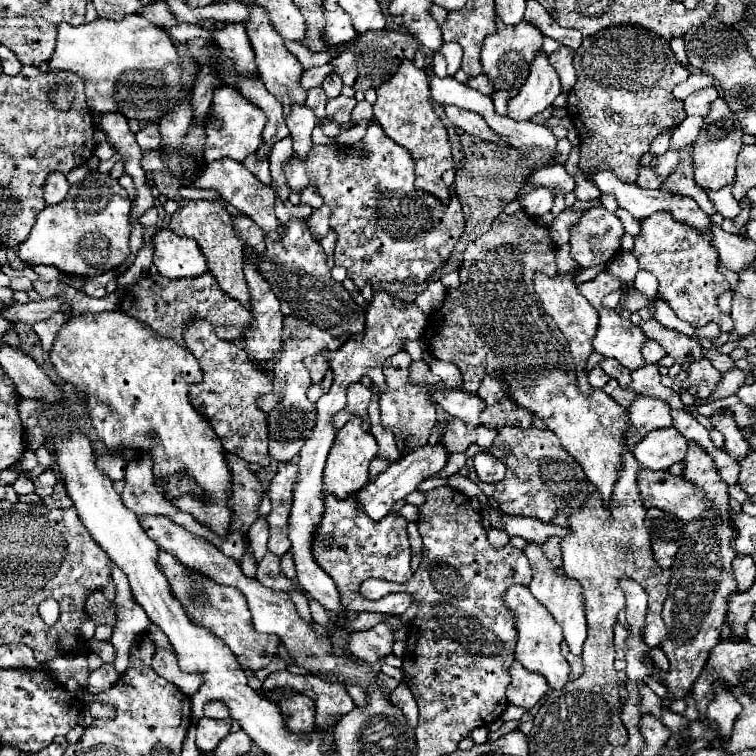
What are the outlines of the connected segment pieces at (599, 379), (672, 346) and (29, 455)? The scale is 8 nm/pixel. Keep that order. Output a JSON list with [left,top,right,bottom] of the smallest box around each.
[[588,366,609,388],[641,320,703,364],[17,450,37,470]]

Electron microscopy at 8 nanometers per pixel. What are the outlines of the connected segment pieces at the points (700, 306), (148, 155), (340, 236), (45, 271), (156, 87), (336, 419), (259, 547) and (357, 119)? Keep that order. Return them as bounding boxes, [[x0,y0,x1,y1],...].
[[633,212,733,332],[141,150,161,172],[285,122,463,288],[33,266,61,282],[49,16,187,122],[333,382,371,430],[247,518,269,564],[351,100,373,124]]

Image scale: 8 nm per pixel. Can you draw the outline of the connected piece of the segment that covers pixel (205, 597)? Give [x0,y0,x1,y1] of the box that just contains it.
[159,552,279,672]

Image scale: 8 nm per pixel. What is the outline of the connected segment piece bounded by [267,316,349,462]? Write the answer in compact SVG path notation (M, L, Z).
M287 316L283 320L283 328L285 328L285 340L283 340L283 352L279 356L279 360L273 366L273 392L281 392L281 404L267 414L267 422L269 422L269 454L279 460L279 462L287 462L289 458L297 456L297 452L301 450L301 444L305 444L305 440L311 436L313 424L315 424L315 404L311 404L307 400L307 390L311 386L309 380L309 372L303 364L305 356L315 356L322 350L336 351L347 340L349 336L331 336L325 330L319 330L317 326L303 322L295 316Z

